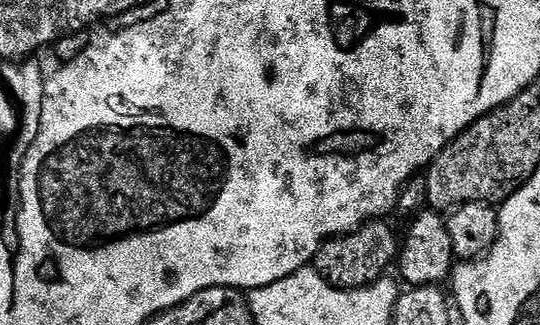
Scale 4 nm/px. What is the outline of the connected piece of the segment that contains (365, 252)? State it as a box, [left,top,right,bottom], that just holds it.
[313,219,400,289]

